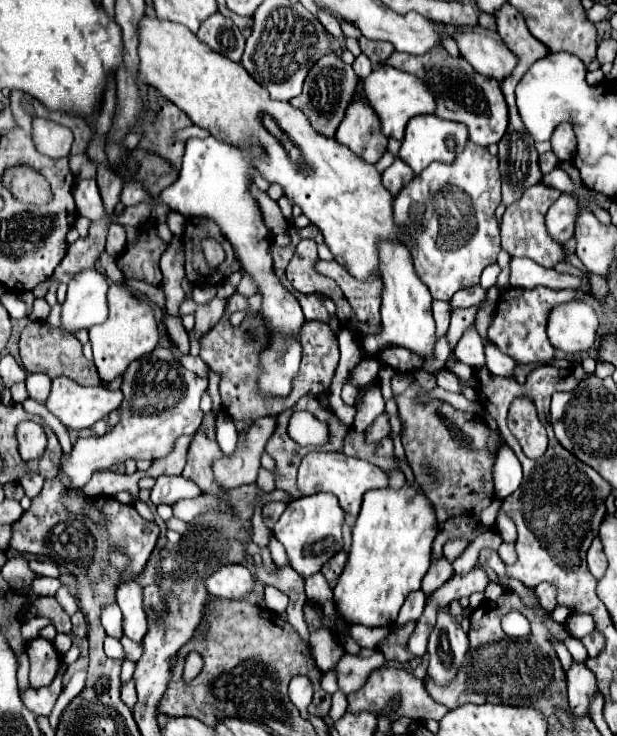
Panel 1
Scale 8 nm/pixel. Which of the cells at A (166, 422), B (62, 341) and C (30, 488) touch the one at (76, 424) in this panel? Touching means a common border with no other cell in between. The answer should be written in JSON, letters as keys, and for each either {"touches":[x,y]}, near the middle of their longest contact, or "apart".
{"A":{"touches":[123,397]},"B":{"touches":[76,381]},"C":"apart"}

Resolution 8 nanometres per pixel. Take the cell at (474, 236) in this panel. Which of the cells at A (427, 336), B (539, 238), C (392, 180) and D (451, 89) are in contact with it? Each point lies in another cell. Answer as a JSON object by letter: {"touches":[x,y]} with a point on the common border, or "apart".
{"A":{"touches":[418,275]},"B":{"touches":[499,236]},"C":{"touches":[405,184]},"D":{"touches":[477,144]}}

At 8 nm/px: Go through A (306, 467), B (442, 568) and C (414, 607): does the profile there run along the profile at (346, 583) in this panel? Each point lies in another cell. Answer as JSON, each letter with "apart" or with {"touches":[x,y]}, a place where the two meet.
{"A":{"touches":[363,496]},"B":{"touches":[424,576]},"C":{"touches":[405,598]}}

